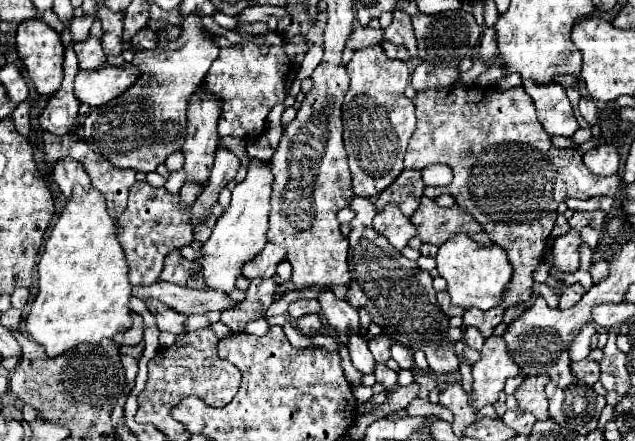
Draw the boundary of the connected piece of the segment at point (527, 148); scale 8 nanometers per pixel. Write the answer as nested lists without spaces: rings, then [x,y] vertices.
[[[455,82],[451,86],[435,86],[417,92],[413,98],[417,128],[409,140],[409,150],[405,154],[405,168],[421,170],[421,166],[429,164],[447,164],[453,170],[453,182],[449,186],[425,186],[425,196],[451,194],[455,202],[469,212],[489,234],[489,238],[499,244],[507,252],[507,260],[513,266],[513,276],[509,286],[503,292],[503,302],[489,312],[467,308],[463,314],[465,326],[475,326],[489,338],[497,324],[501,324],[503,314],[511,306],[519,306],[531,298],[533,286],[533,270],[543,262],[543,252],[547,238],[553,230],[557,208],[567,198],[593,198],[593,196],[617,196],[619,192],[619,176],[595,176],[585,168],[581,154],[575,148],[555,148],[551,138],[541,130],[541,124],[535,114],[535,106],[523,88],[497,90],[497,86],[481,86],[481,84],[461,84]]]

